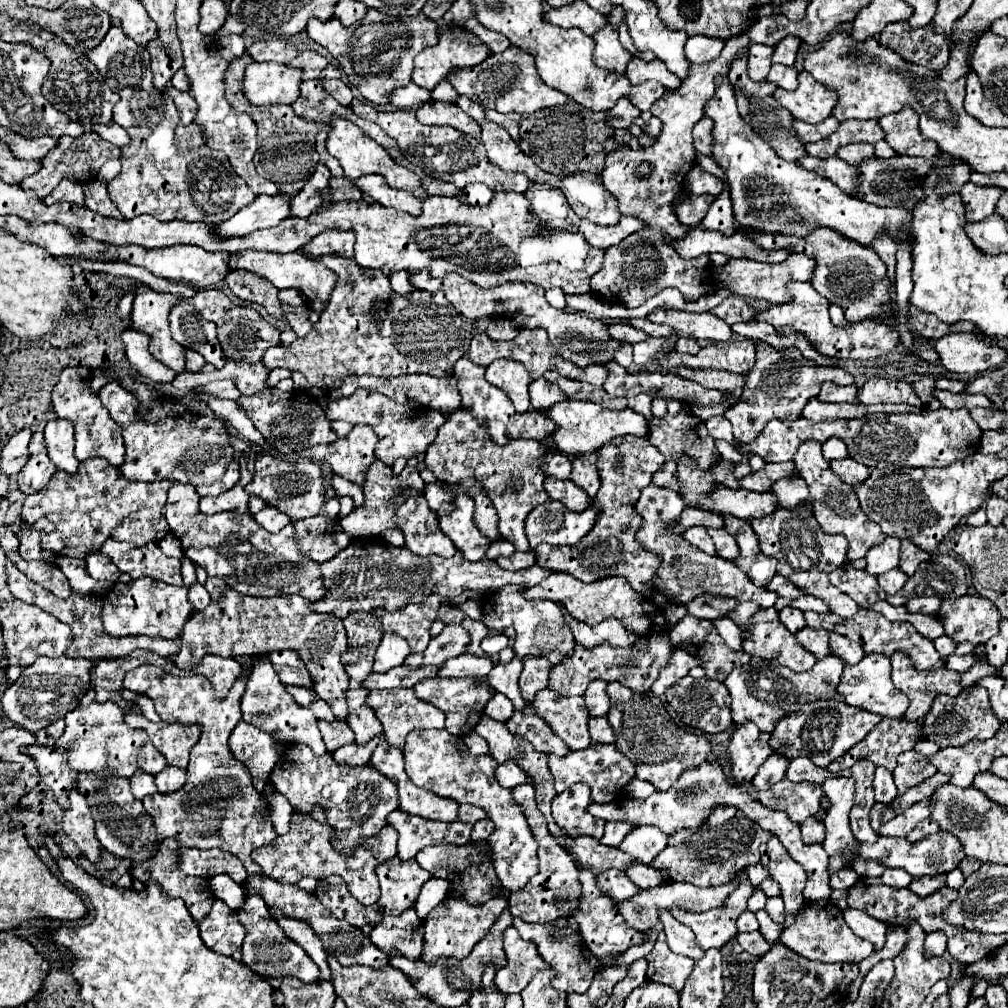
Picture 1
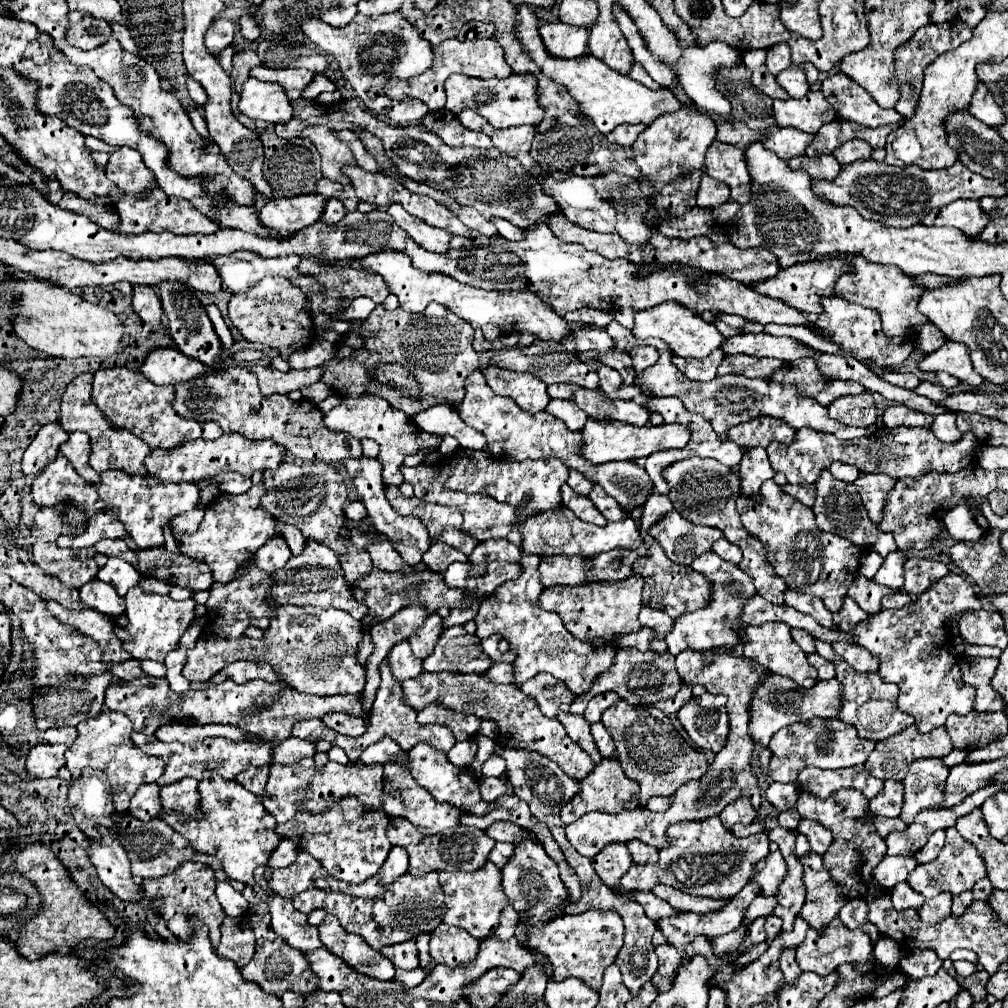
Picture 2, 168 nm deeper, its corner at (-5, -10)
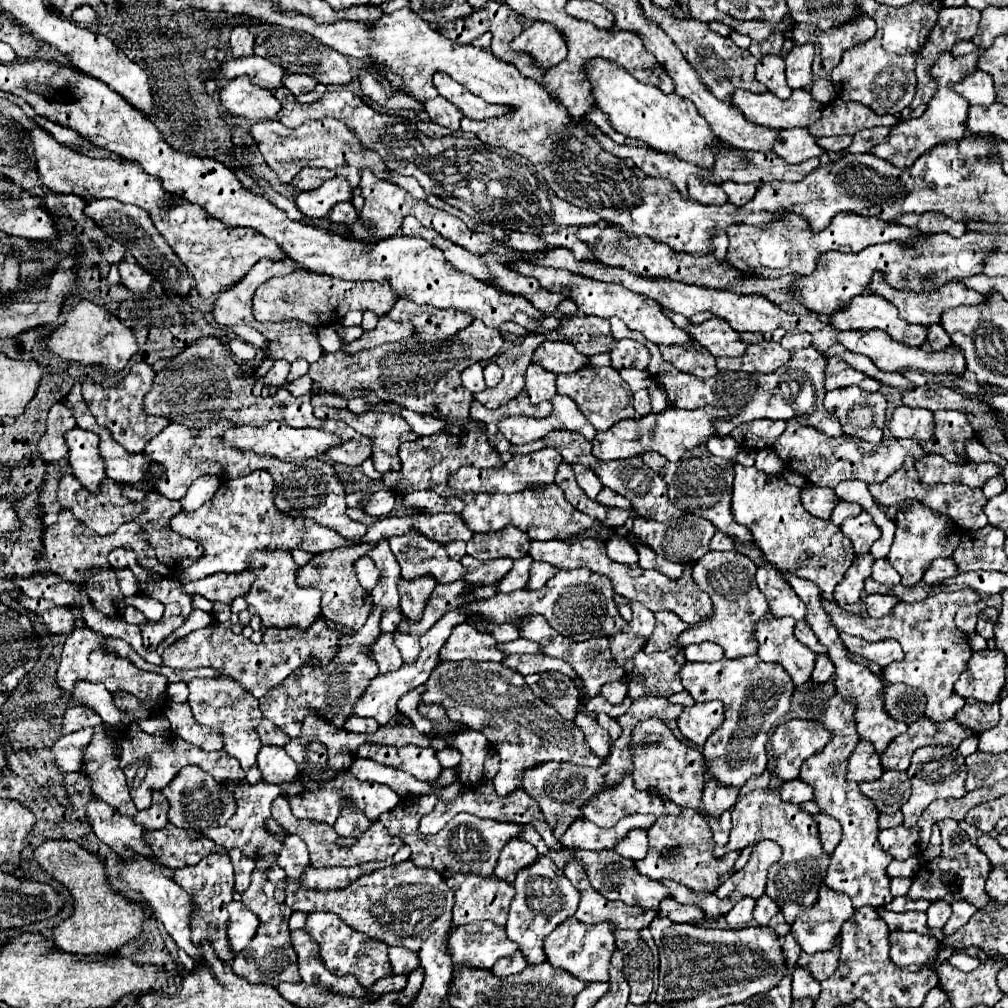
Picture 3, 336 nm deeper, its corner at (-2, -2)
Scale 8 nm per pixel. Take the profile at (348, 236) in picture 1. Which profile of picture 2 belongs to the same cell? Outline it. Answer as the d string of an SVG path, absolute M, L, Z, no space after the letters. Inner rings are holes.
M301 258L297 272L303 276L313 276L323 286L321 292L309 292L311 316L315 316L319 312L335 314L335 312L339 312L339 308L347 308L351 304L351 300L359 298L359 296L367 296L375 304L381 304L389 294L387 286L383 284L383 280L379 280L379 276L367 276L367 272L355 272L355 268L331 268L331 266L323 268L313 258Z

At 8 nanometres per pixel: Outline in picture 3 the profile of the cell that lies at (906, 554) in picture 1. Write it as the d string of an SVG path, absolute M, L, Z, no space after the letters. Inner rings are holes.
M944 558L944 560L934 560L926 570L924 570L924 576L922 576L922 582L926 584L938 584L950 576L956 576L958 570L956 570L956 564L952 558Z

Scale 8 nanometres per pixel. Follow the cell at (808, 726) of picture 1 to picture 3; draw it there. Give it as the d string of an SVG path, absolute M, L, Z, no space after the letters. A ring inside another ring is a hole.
M786 720L786 722L782 722L770 736L772 756L774 756L774 764L776 764L776 776L780 780L798 778L800 764L808 756L814 756L816 752L822 752L830 738L832 738L832 732L824 730L824 726L820 726L818 720Z

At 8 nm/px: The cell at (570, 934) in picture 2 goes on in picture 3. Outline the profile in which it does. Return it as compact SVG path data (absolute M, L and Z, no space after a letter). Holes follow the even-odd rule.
M568 918L562 924L558 924L546 938L544 938L544 952L548 956L548 962L552 964L554 970L564 970L570 972L574 978L588 982L588 980L598 980L598 982L608 982L608 964L616 949L614 928L608 922L600 924L584 924L578 922L576 918Z

